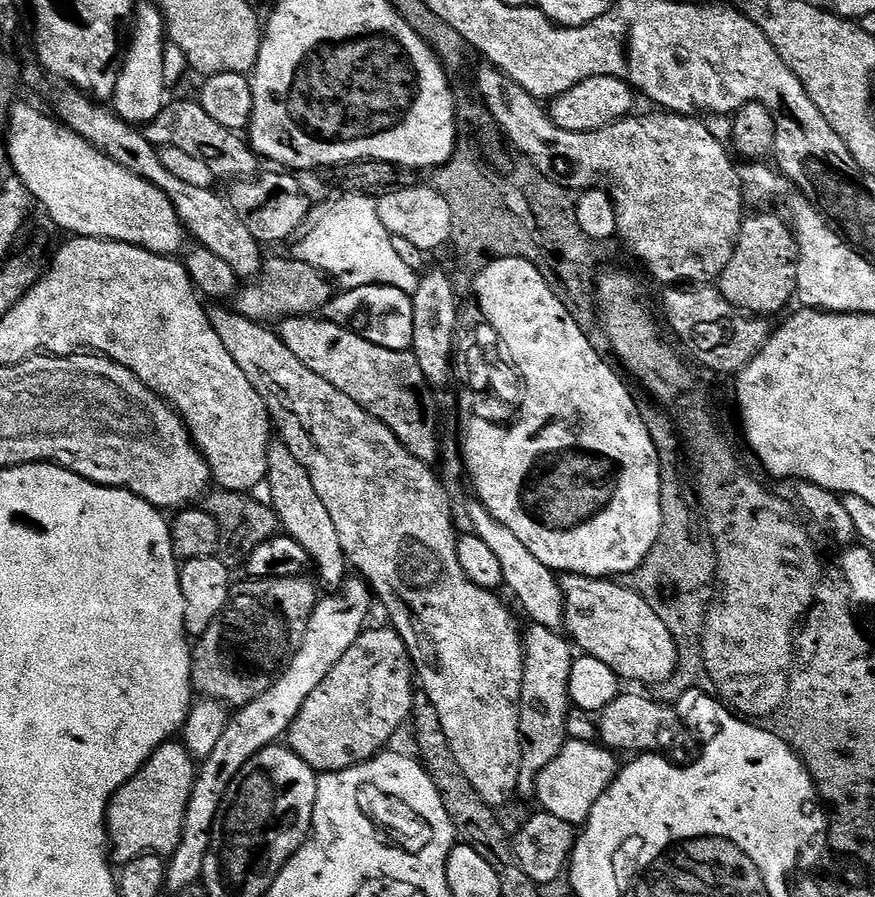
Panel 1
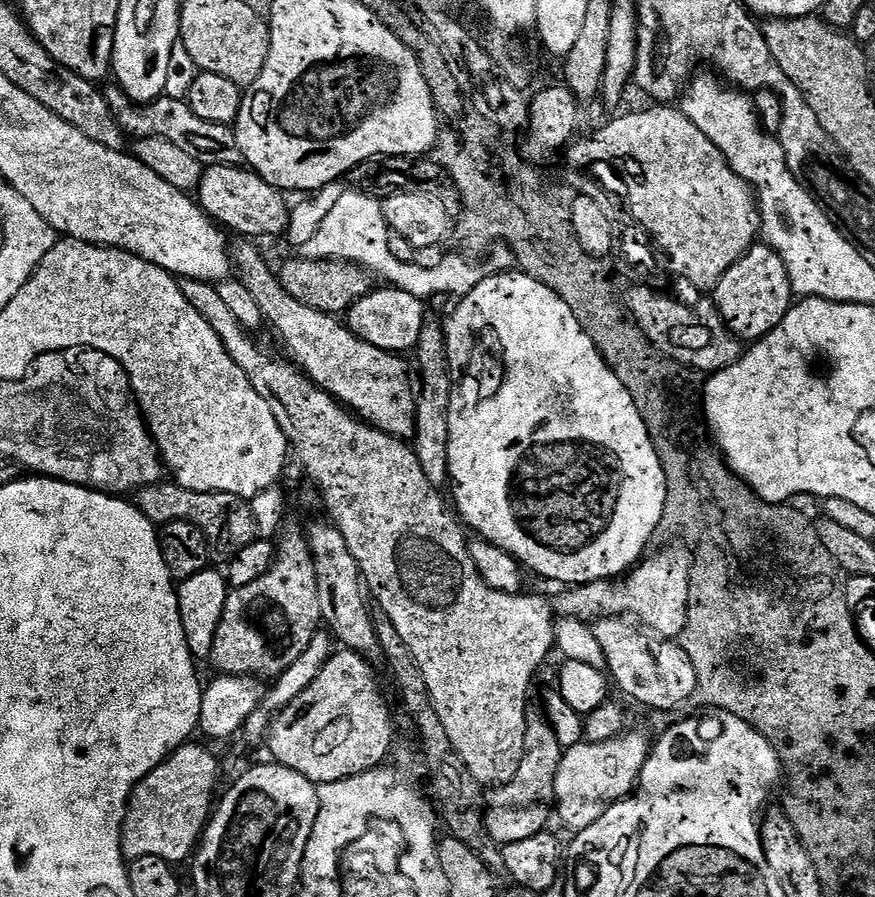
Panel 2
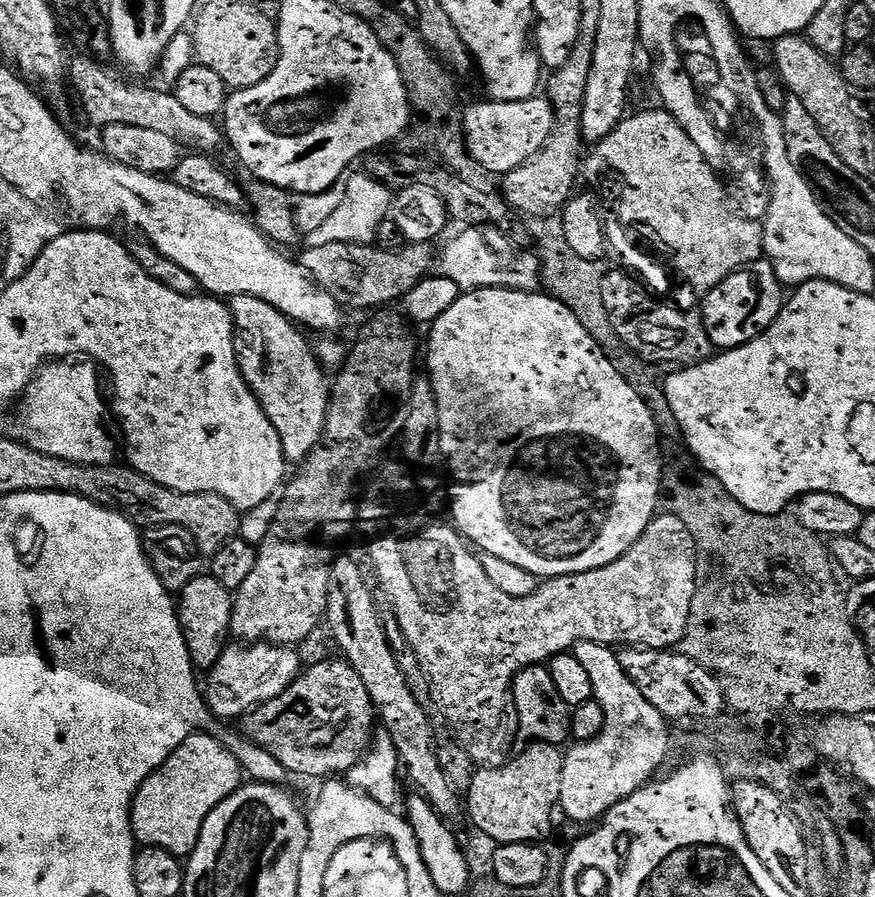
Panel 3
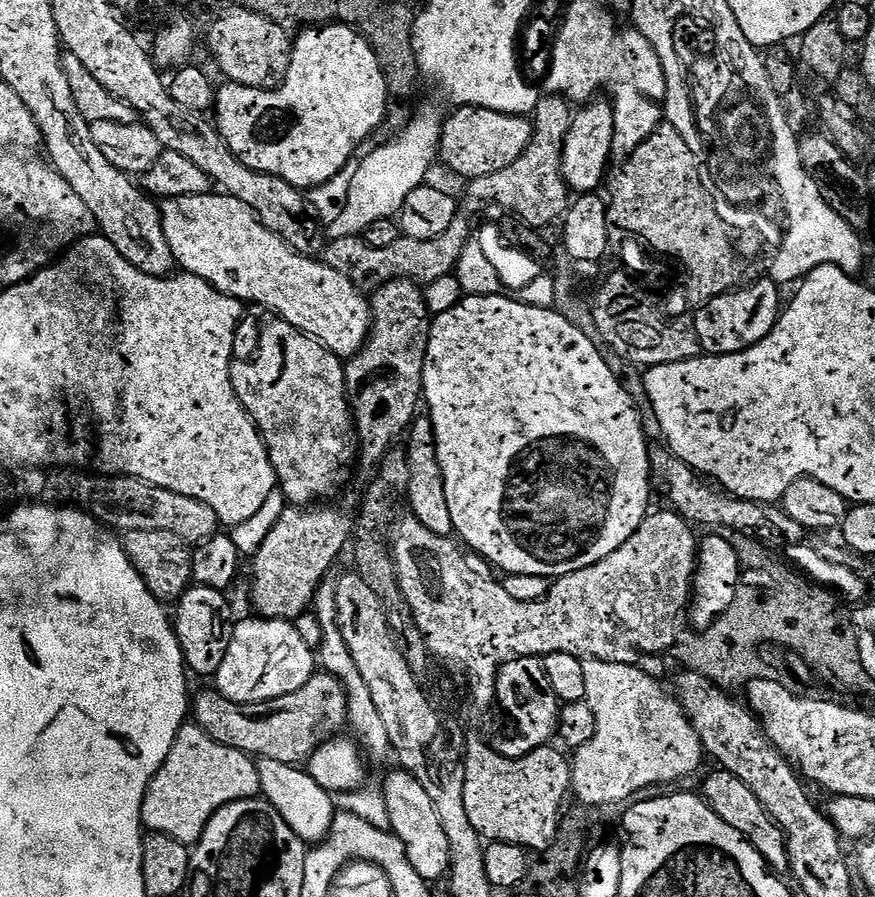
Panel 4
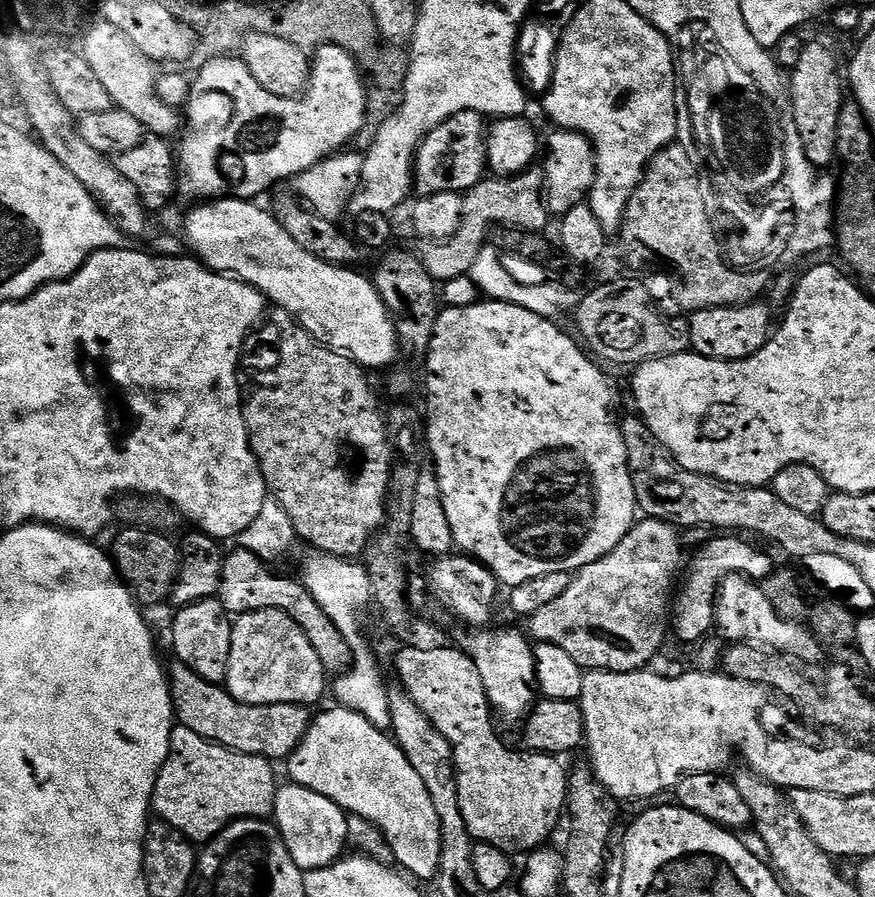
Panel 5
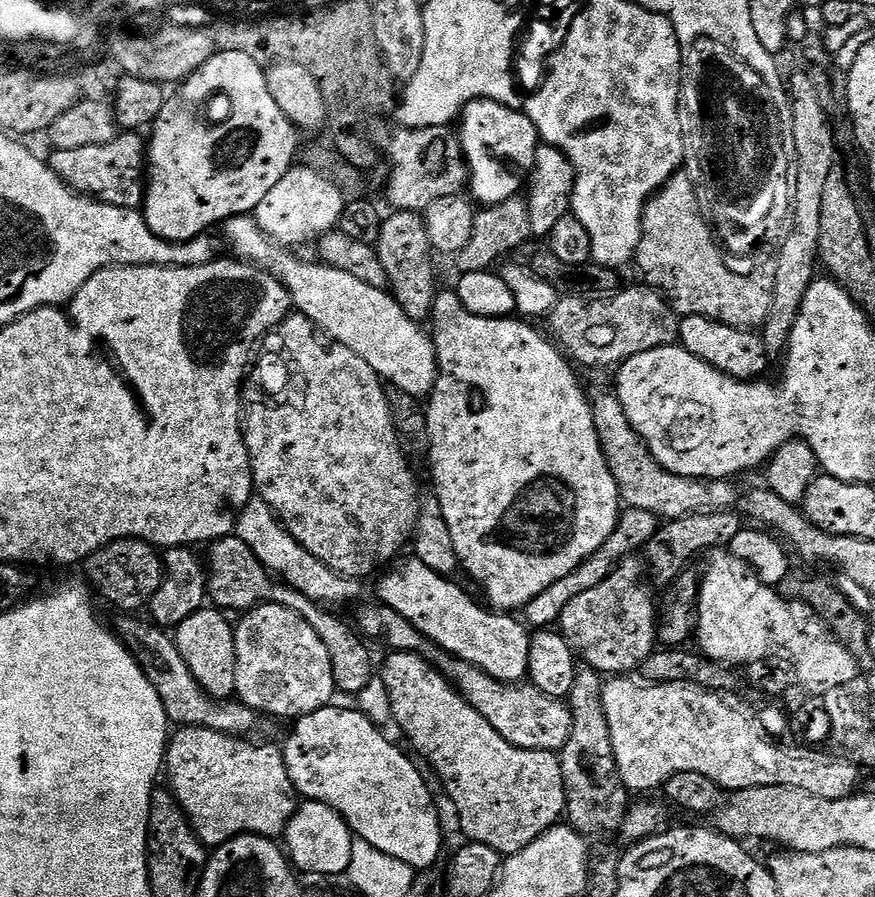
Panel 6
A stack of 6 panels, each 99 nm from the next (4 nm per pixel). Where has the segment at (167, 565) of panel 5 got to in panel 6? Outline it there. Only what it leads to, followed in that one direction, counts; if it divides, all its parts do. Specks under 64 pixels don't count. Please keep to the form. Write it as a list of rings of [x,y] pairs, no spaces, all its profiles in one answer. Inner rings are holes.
[[[145,540],[110,542],[94,554],[90,554],[88,559],[83,561],[83,568],[83,579],[90,585],[91,591],[99,599],[101,596],[106,603],[121,608],[119,611],[124,614],[139,613],[139,608],[147,609],[164,581],[164,562],[161,553]]]

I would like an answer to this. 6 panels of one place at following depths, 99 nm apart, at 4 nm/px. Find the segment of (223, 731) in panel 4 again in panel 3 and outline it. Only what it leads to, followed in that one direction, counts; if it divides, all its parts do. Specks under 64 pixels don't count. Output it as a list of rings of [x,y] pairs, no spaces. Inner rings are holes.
[[[324,660],[313,668],[305,667],[286,691],[278,698],[268,700],[252,709],[243,717],[244,732],[264,751],[264,754],[278,758],[286,766],[289,774],[300,776],[324,776],[332,778],[337,774],[347,774],[363,758],[373,741],[374,709],[366,685],[358,678],[356,671],[347,660]]]

